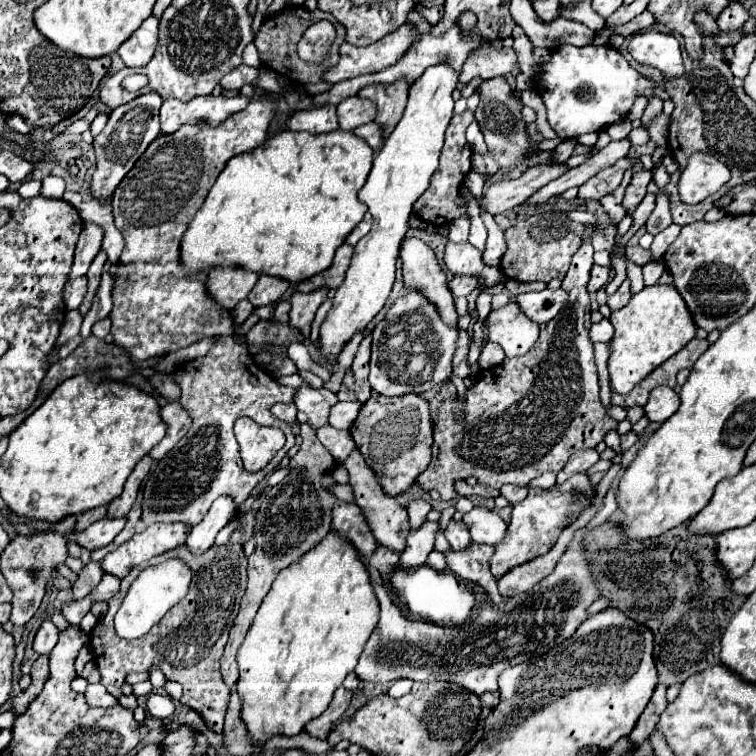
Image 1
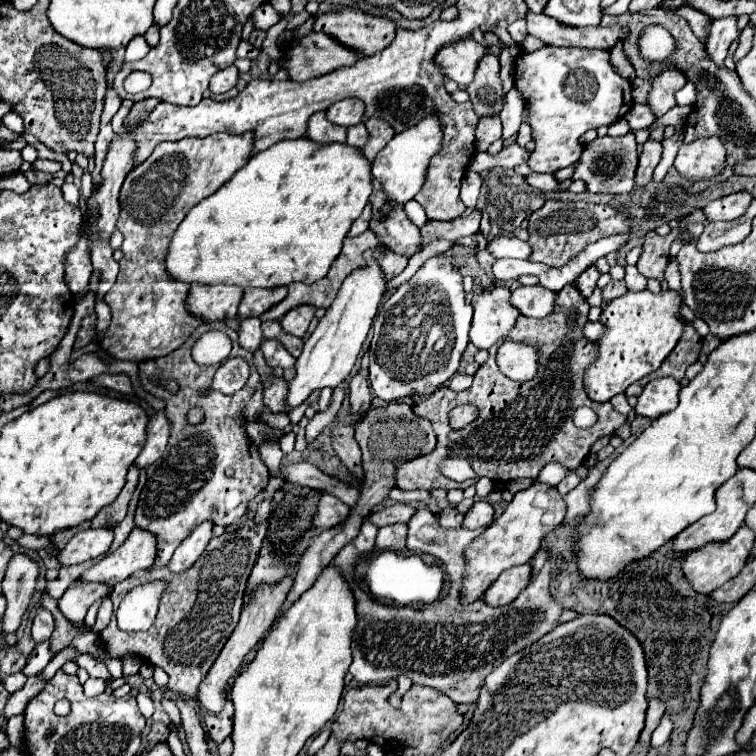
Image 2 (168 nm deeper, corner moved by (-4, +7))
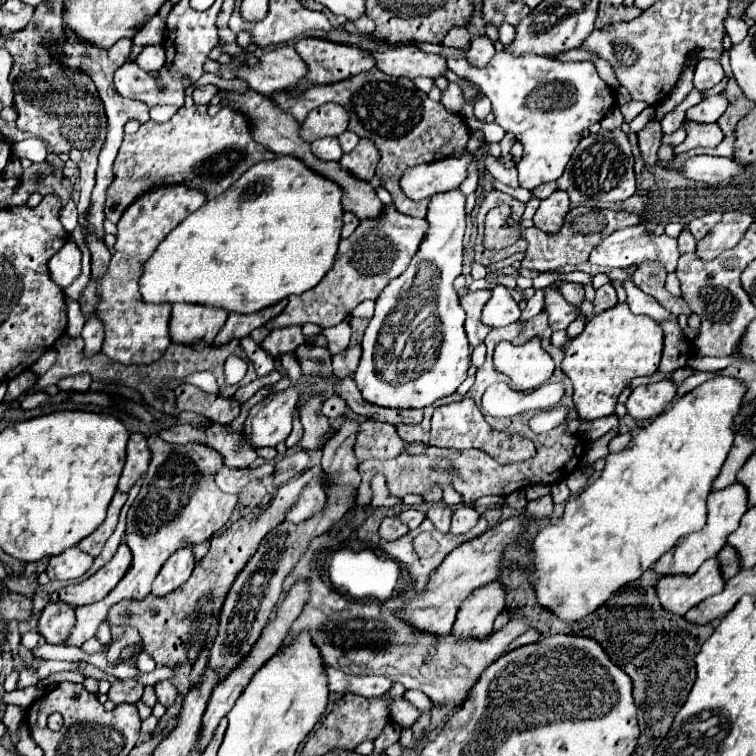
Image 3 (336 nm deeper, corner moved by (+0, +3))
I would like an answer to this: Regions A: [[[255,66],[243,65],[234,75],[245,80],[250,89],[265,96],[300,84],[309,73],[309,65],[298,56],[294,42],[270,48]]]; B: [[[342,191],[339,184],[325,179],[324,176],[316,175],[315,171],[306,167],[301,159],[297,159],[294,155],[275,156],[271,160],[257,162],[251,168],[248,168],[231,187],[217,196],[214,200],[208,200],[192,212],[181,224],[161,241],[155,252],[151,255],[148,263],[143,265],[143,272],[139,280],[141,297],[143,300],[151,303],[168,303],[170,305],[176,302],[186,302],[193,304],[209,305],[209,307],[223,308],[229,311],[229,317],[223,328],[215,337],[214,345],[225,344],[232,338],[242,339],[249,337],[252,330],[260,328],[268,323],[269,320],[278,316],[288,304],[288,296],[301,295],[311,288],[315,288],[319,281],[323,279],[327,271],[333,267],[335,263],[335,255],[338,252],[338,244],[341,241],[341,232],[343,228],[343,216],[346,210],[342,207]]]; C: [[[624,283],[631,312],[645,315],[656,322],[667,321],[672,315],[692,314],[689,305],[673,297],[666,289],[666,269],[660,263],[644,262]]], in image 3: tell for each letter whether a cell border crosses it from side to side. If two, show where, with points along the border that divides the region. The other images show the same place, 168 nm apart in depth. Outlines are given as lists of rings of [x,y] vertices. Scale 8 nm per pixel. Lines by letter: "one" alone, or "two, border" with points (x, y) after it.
A: one
B: two, border (287, 299), (279, 299), (275, 303), (256, 311), (246, 313), (232, 311), (230, 313)
C: two, border (631, 277), (643, 291), (651, 295), (672, 314)

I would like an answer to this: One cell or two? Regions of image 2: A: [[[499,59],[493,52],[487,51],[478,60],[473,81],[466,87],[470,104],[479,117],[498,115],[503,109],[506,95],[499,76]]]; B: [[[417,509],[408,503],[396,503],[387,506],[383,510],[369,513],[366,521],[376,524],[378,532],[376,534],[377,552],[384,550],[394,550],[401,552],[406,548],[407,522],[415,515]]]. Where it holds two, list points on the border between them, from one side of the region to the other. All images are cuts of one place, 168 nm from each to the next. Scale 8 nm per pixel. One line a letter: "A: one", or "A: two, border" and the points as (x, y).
A: one
B: two, border (406, 523), (388, 523), (378, 527)

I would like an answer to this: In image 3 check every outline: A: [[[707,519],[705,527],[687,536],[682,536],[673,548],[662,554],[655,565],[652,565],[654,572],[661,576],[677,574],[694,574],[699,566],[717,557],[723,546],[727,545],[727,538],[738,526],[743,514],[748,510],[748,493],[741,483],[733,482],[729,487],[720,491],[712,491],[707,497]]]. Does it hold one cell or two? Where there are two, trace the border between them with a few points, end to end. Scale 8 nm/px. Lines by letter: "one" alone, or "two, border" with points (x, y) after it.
A: one

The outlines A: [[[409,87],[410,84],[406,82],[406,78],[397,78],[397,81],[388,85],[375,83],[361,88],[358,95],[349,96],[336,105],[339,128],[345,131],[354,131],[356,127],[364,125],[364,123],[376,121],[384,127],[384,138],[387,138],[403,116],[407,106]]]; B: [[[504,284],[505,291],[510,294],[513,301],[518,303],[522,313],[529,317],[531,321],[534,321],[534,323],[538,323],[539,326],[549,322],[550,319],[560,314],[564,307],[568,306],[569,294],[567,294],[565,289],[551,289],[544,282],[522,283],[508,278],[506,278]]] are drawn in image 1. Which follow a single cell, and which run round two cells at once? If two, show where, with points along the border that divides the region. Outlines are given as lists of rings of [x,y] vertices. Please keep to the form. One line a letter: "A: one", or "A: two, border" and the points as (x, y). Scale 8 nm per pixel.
A: two, border (358, 94), (370, 98), (376, 105), (375, 120)
B: two, border (548, 287), (537, 291), (522, 292), (513, 299)

